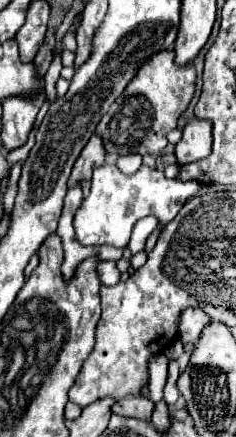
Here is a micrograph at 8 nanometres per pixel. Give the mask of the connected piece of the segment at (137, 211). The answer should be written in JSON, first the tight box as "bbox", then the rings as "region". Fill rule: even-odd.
{"bbox":[73,165,207,247],"region":[[[103,165],[93,171],[93,181],[89,195],[83,200],[76,211],[73,226],[77,240],[82,245],[113,245],[113,247],[127,247],[133,225],[153,215],[159,221],[159,229],[165,229],[165,225],[175,219],[183,203],[193,197],[207,191],[207,185],[187,181],[181,183],[177,179],[167,179],[163,171],[149,169],[147,165],[141,165],[141,169],[135,175],[121,173],[115,165]],[[129,211],[129,219],[127,219]]]}

